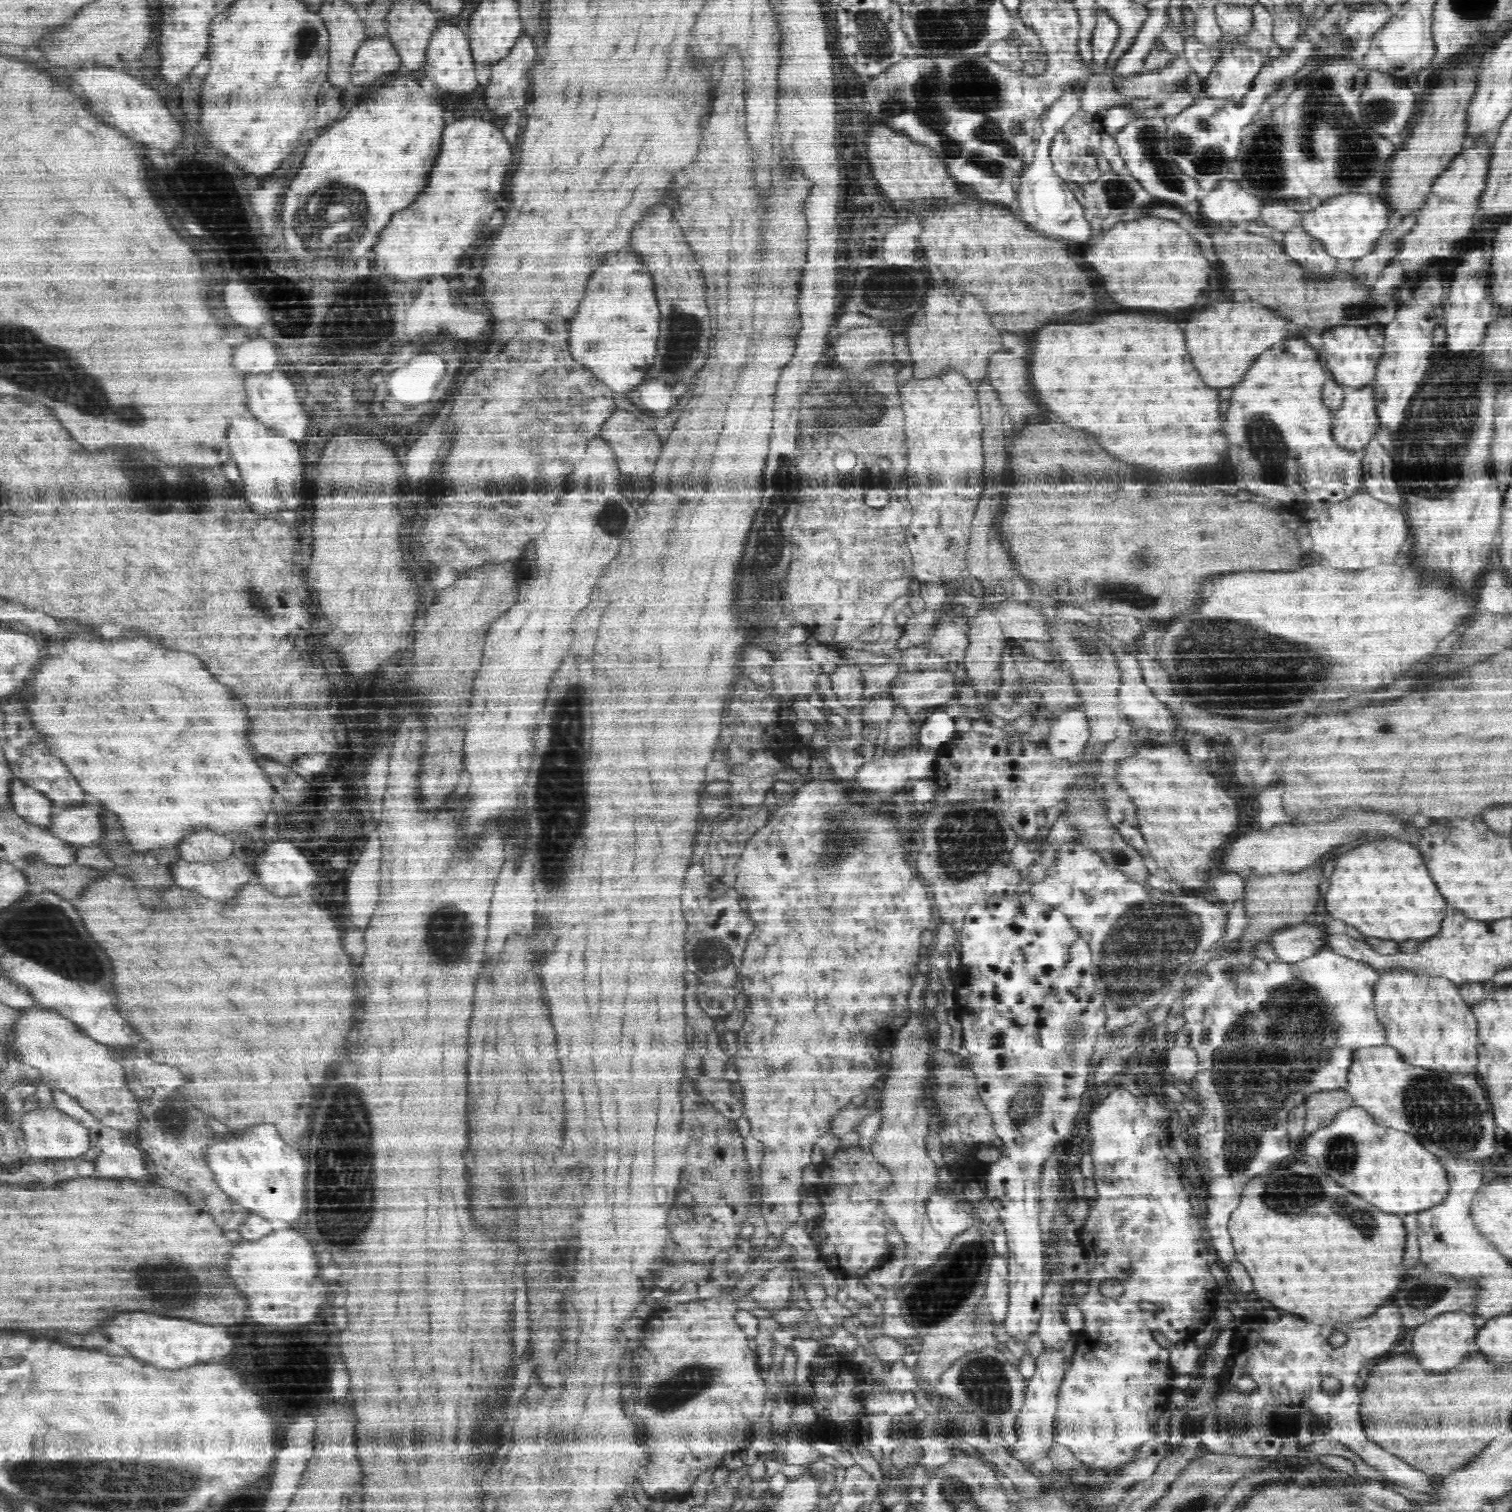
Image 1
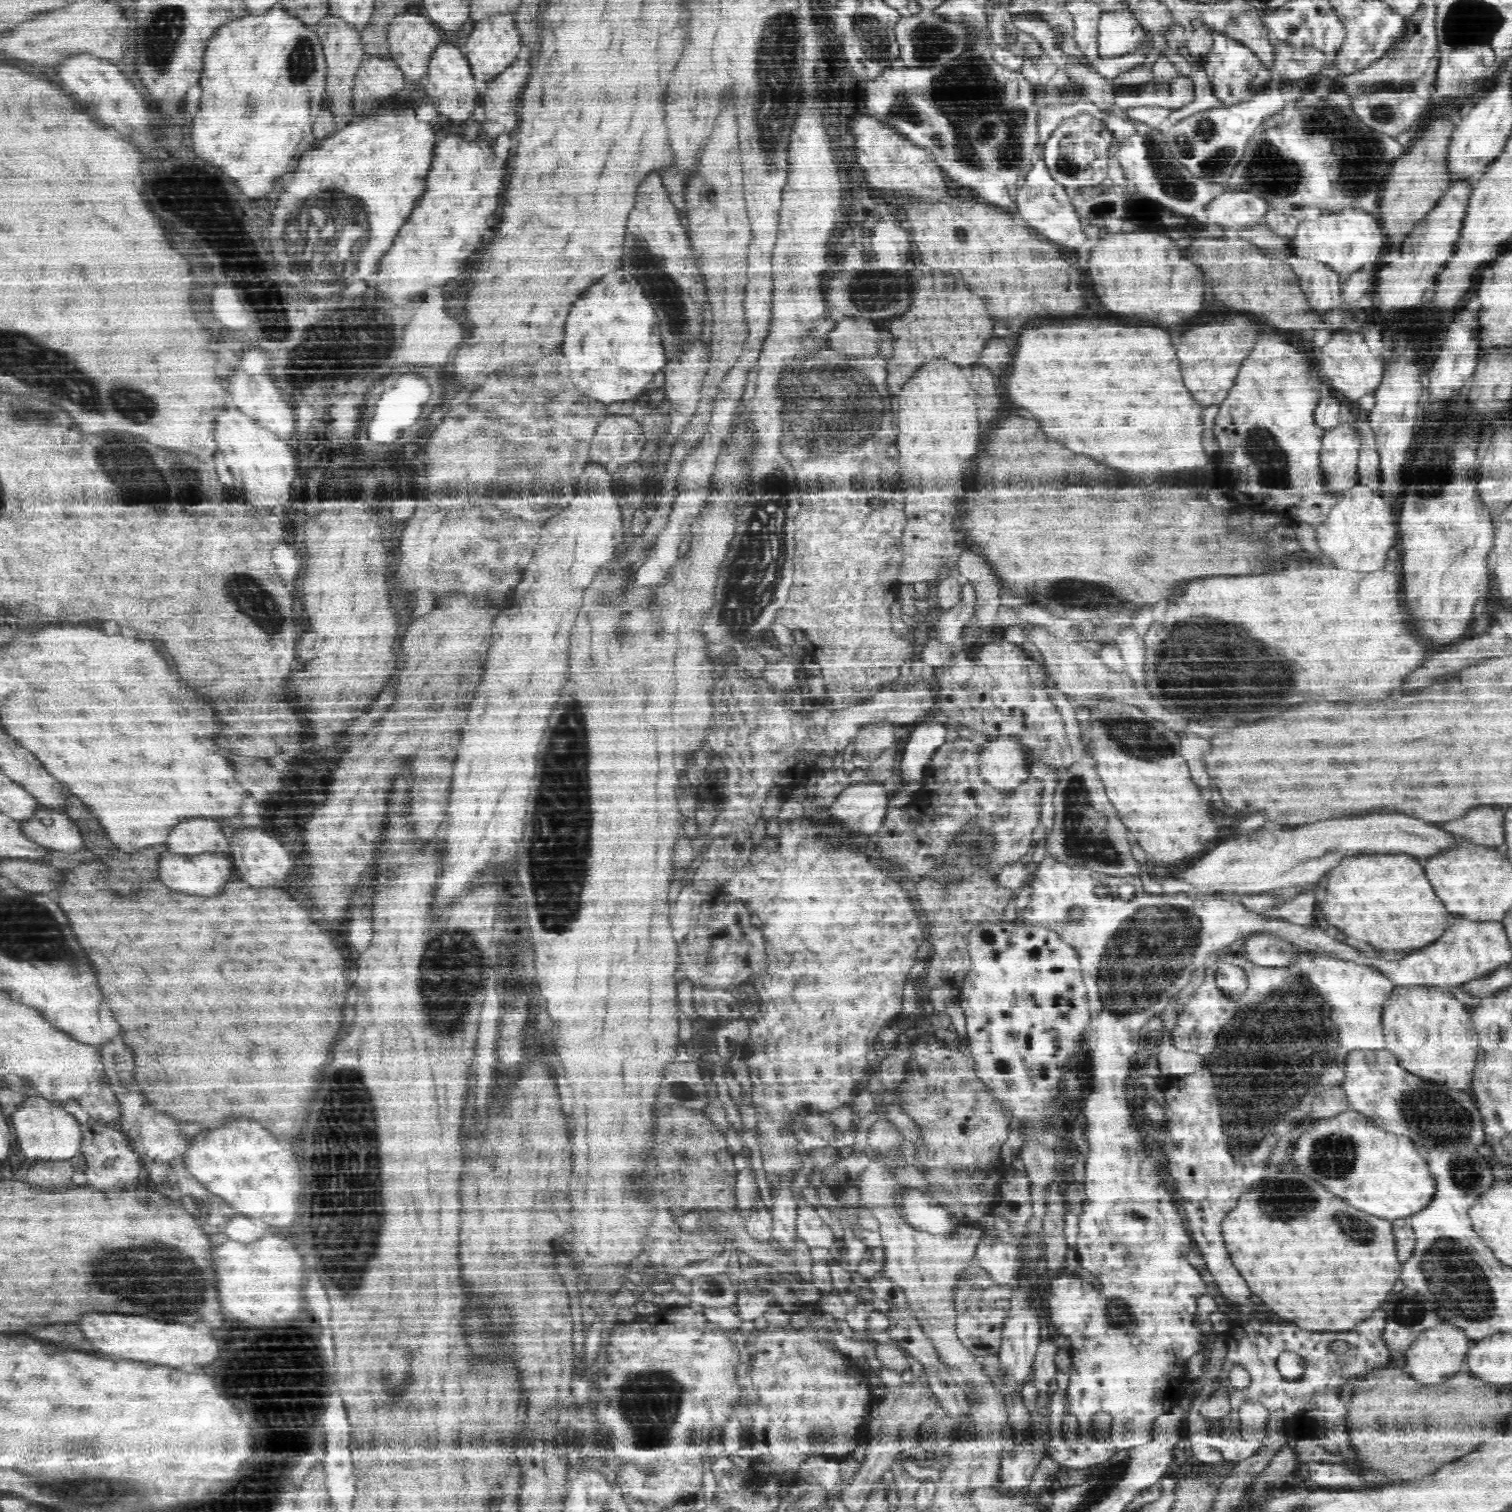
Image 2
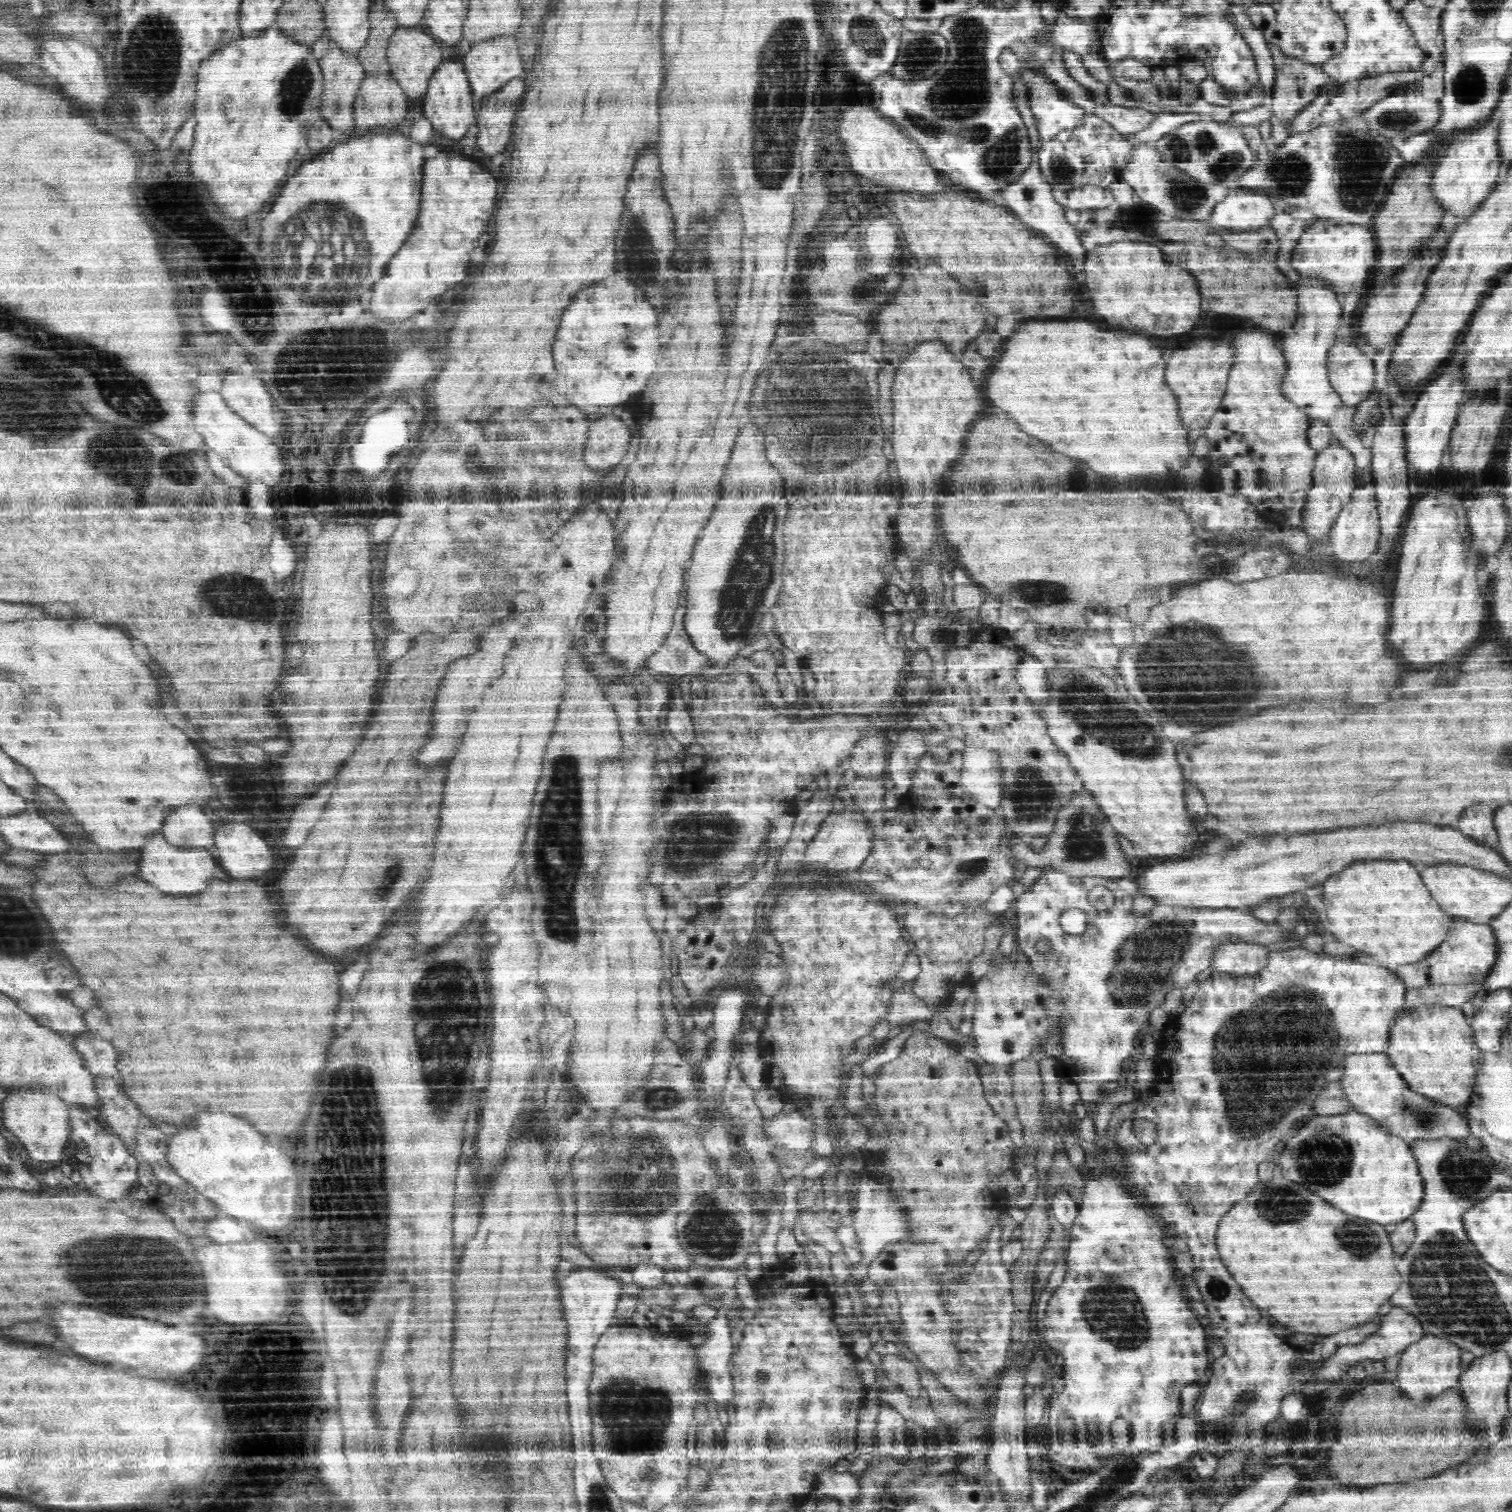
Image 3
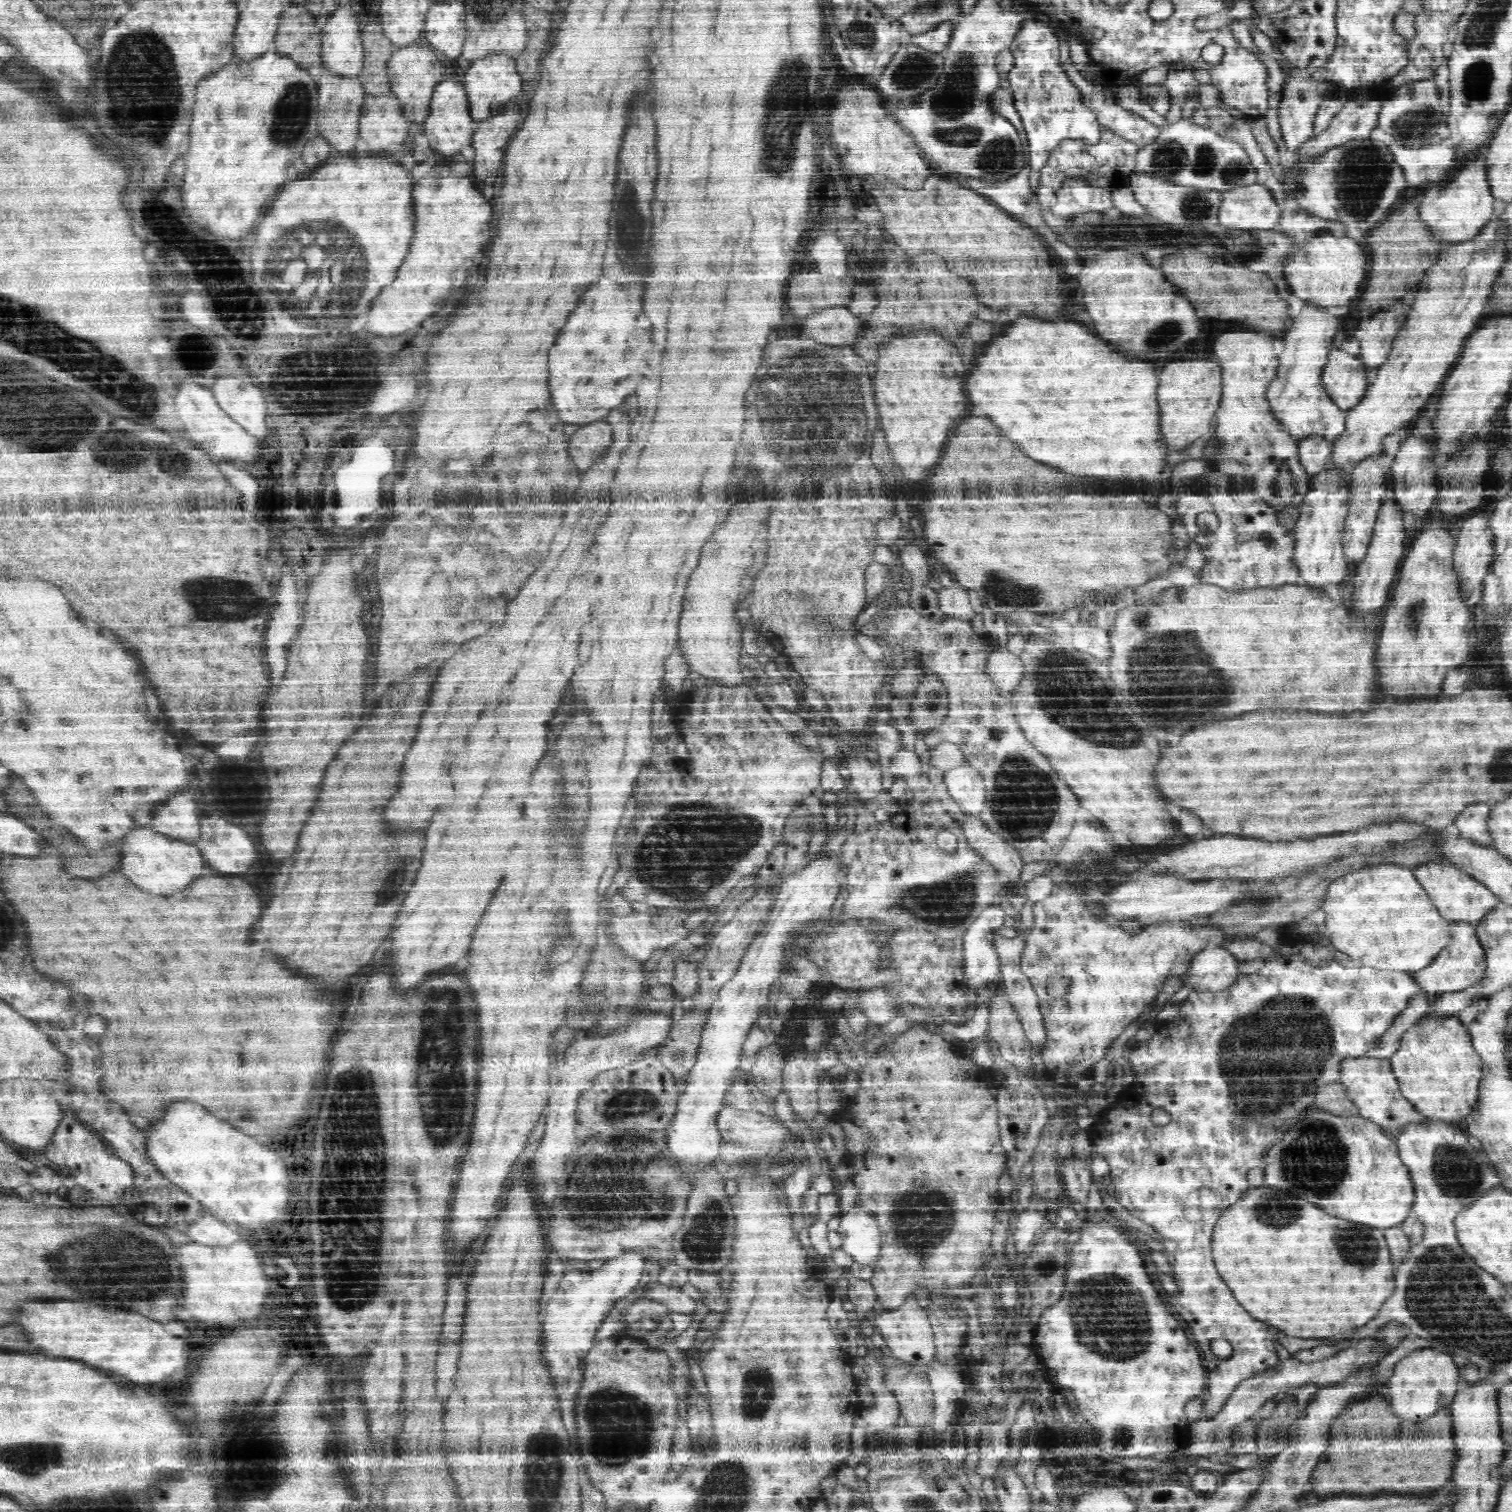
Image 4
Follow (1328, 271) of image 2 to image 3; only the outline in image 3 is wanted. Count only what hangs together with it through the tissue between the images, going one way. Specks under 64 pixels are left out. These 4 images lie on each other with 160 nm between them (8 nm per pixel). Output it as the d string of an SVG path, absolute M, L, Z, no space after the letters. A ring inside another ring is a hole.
M1302 274L1298 278L1298 318L1294 326L1294 334L1288 334L1282 340L1284 352L1290 366L1283 382L1283 392L1295 402L1308 416L1325 420L1332 429L1335 440L1341 442L1355 456L1358 467L1371 466L1373 450L1366 448L1360 438L1360 427L1357 426L1357 411L1353 405L1346 405L1341 396L1332 388L1327 375L1326 356L1334 344L1338 318L1342 314L1342 306L1338 302L1338 294L1330 288L1328 280Z

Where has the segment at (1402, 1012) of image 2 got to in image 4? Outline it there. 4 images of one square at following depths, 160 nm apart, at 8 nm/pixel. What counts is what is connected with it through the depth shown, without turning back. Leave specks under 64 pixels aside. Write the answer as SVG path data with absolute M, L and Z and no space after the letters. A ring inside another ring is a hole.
M1429 1014L1412 1025L1390 1058L1399 1089L1418 1111L1434 1121L1460 1121L1478 1100L1482 1058L1476 1053L1467 1024L1457 1014Z

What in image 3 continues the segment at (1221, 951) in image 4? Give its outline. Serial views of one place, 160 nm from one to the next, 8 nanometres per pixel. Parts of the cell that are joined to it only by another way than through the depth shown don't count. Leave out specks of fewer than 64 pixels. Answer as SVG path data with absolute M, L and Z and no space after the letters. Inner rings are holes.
M1251 940L1223 944L1214 951L1211 966L1232 974L1256 974L1268 966L1272 951Z

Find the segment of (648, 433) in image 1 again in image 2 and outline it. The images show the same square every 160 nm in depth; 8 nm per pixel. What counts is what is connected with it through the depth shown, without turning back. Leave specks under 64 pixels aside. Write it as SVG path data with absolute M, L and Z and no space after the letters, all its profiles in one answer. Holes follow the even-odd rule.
M608 416L592 438L590 458L603 464L610 473L635 463L646 446L642 429L630 416Z

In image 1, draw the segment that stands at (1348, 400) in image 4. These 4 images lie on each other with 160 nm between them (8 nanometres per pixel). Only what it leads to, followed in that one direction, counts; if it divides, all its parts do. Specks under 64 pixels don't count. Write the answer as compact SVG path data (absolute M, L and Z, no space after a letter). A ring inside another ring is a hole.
M1334 326L1323 332L1324 334L1321 334L1324 340L1323 350L1327 354L1326 364L1333 374L1332 378L1346 387L1360 388L1360 386L1369 384L1375 378L1378 361L1383 355L1383 347L1370 339L1368 326L1367 330L1362 326Z

